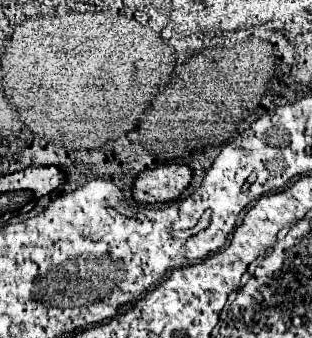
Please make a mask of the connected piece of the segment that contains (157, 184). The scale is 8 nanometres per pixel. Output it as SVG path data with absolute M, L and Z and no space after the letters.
M161 165L137 177L131 197L137 203L169 203L175 201L189 185L191 169L185 165Z

